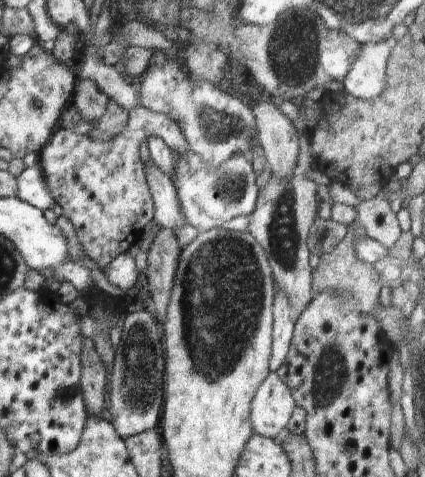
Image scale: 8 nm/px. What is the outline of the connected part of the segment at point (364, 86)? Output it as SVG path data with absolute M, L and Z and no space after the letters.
M396 39L360 45L358 54L343 78L348 94L362 100L376 98L384 88L387 62Z

